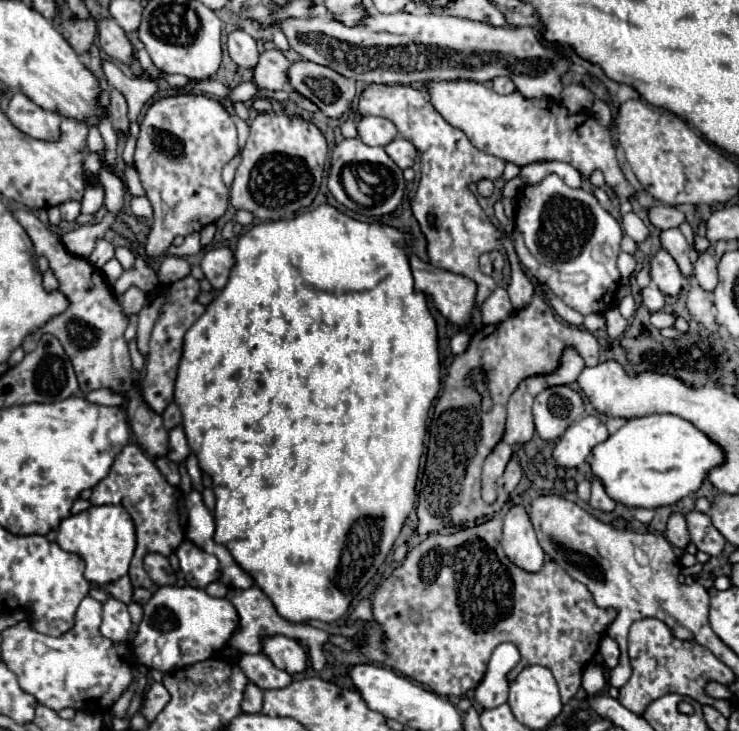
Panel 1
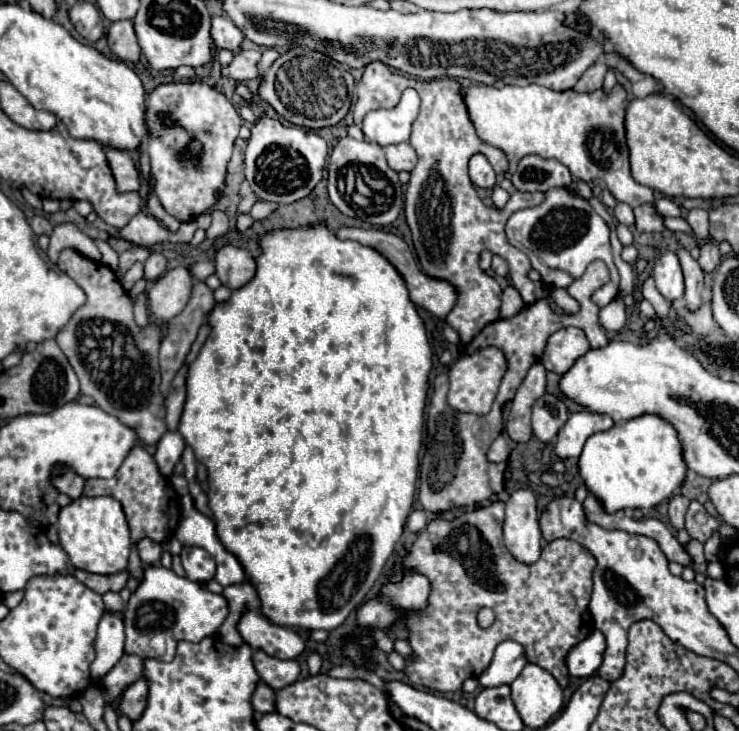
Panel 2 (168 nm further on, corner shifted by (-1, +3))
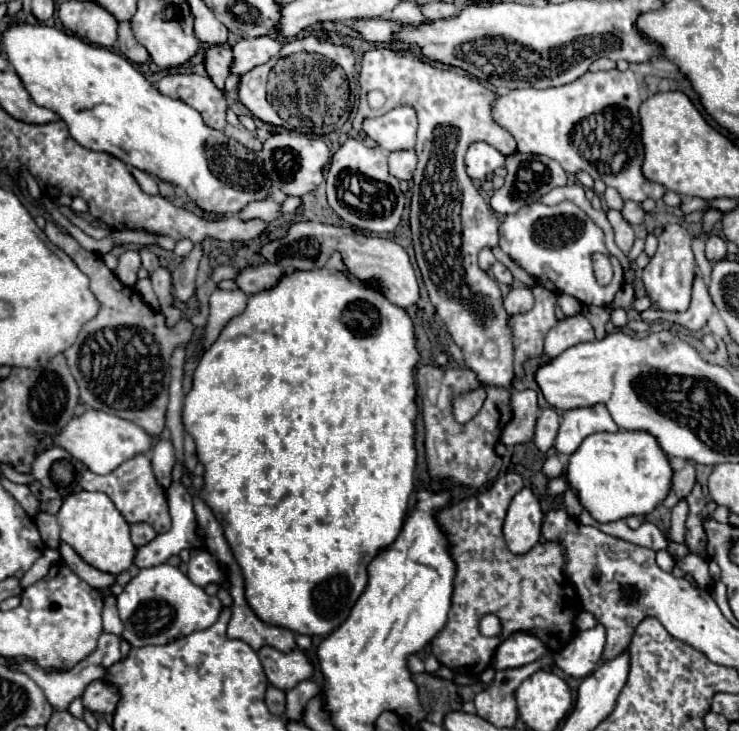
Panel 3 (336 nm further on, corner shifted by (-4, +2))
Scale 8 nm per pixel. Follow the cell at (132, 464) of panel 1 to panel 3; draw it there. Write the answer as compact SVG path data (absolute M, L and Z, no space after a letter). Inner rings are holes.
M137 454L135 458L123 462L119 468L115 468L111 474L105 474L105 476L99 476L99 474L85 468L81 472L79 484L81 484L83 490L97 490L97 492L107 494L129 524L149 522L155 528L157 534L169 530L169 526L171 526L169 512L167 512L167 502L165 502L165 490L153 478L151 462L145 454Z

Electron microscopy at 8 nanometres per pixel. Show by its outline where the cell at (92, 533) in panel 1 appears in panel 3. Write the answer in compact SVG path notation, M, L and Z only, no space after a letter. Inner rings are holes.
M87 490L69 494L57 512L57 522L61 526L61 540L73 546L73 550L77 550L93 568L117 576L133 564L135 546L129 536L129 524L117 514L117 508L107 494Z

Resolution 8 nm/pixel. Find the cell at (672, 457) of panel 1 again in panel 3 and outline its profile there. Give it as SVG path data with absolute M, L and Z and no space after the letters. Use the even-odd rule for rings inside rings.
M597 432L587 436L569 456L567 482L577 490L577 498L597 522L615 522L627 516L653 512L669 492L673 470L657 440L645 432Z

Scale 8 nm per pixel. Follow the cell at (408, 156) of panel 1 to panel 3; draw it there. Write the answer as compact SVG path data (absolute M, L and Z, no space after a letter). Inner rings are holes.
M401 150L389 154L389 174L397 180L411 180L417 166L415 150Z

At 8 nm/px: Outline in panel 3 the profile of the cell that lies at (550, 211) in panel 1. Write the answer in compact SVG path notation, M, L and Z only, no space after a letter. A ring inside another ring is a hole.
M533 202L533 204L525 206L525 208L521 208L517 214L505 216L505 218L503 218L503 222L501 222L501 226L499 226L499 248L501 248L503 252L507 252L507 254L515 260L515 264L517 264L517 266L521 266L529 276L533 276L537 286L543 286L543 288L553 290L553 292L569 294L569 296L577 298L581 304L585 304L585 306L609 306L609 304L613 302L613 296L615 296L615 294L621 290L621 286L623 286L623 268L621 268L621 264L619 264L619 260L617 260L615 256L609 256L609 252L607 252L607 248L605 248L605 242L603 242L603 232L601 232L601 228L597 228L597 226L589 220L589 216L587 216L579 206L575 206L573 202L561 202L561 204L555 204L555 206L545 206L545 204L541 204L541 202ZM593 252L607 254L607 256L609 256L609 260L611 260L611 264L613 264L615 274L613 274L613 280L611 280L607 286L599 286L599 284L597 284L597 280L595 280L595 274L593 274L593 268L591 268L591 254L593 254Z

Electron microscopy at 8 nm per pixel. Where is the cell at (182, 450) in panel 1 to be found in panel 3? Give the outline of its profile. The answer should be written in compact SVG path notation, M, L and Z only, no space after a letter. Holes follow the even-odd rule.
M159 440L153 448L153 458L151 458L151 466L153 466L153 474L157 478L157 482L163 488L169 488L171 484L171 470L175 464L175 454L173 454L173 444L169 440Z

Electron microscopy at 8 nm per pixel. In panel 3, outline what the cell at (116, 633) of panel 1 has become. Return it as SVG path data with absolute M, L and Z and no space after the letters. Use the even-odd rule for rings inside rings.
M103 632L103 634L99 636L99 644L97 644L95 652L93 652L91 656L87 656L85 660L81 660L79 664L75 664L73 668L69 668L69 670L51 670L51 672L47 672L47 670L39 668L35 662L29 662L29 660L23 660L21 664L13 664L11 668L13 668L13 670L19 670L19 672L25 672L27 676L31 676L31 678L41 686L41 690L45 692L47 702L49 702L55 710L67 710L69 704L83 694L85 686L87 686L89 682L93 682L93 680L103 678L103 676L105 676L105 670L107 670L113 662L117 662L119 658L121 658L119 636Z

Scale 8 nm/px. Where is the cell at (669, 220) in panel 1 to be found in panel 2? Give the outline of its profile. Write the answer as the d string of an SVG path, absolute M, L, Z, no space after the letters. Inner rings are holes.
M652 203L640 205L634 209L636 215L636 229L638 231L646 231L646 233L654 233L654 231L666 231L664 225L664 217L656 211L656 207Z

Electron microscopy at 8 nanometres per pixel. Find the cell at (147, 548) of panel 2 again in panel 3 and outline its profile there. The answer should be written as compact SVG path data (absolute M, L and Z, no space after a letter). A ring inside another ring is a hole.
M137 522L137 524L131 524L129 528L131 528L131 540L135 546L143 546L145 542L149 542L157 536L155 530L147 522Z

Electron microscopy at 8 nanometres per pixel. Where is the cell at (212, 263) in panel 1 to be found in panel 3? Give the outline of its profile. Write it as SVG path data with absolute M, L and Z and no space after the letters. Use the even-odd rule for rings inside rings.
M261 264L257 268L241 270L239 276L235 278L235 282L239 284L239 290L243 290L245 294L257 294L257 292L273 288L281 280L283 274L285 272L281 270L281 266Z

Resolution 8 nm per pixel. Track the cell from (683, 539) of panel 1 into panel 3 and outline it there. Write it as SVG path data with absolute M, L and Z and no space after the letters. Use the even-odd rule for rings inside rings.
M685 462L685 466L681 470L673 472L673 484L671 484L671 490L669 490L667 498L663 500L663 504L667 508L673 508L681 498L687 498L693 484L695 484L695 464Z

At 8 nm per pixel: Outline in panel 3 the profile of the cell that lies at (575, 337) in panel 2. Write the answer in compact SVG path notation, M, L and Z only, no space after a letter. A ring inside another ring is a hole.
M575 314L575 316L559 320L547 332L545 354L549 358L555 358L569 346L575 346L579 342L593 342L593 340L595 340L595 334L593 334L593 326L589 324L589 320L583 314Z

